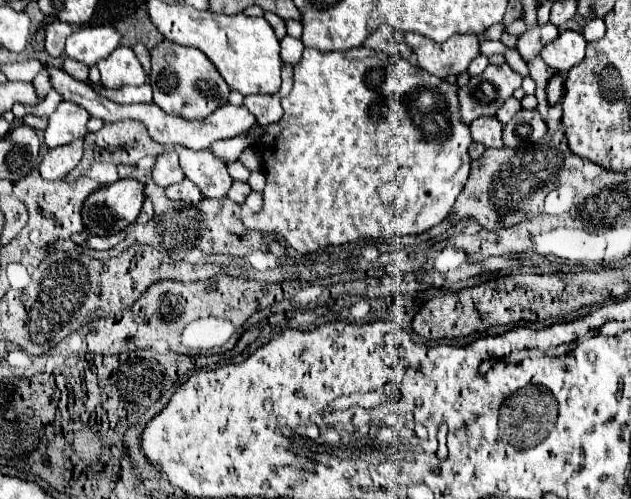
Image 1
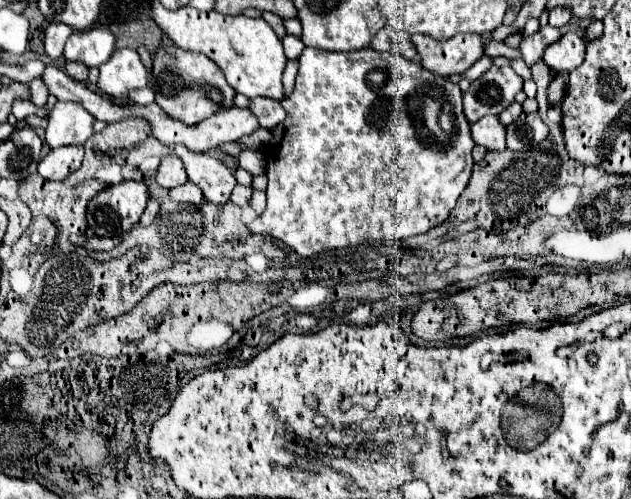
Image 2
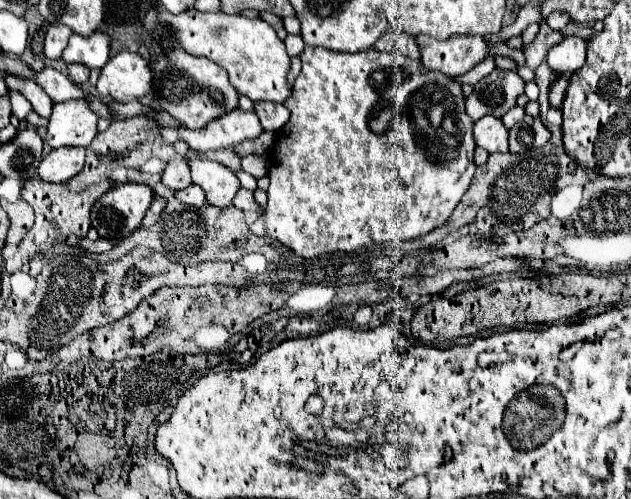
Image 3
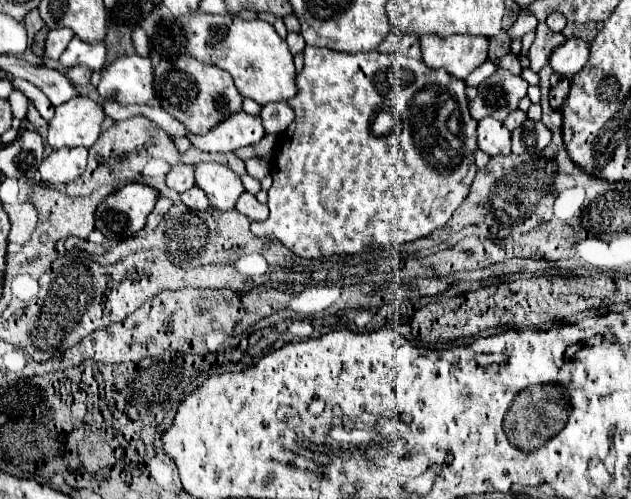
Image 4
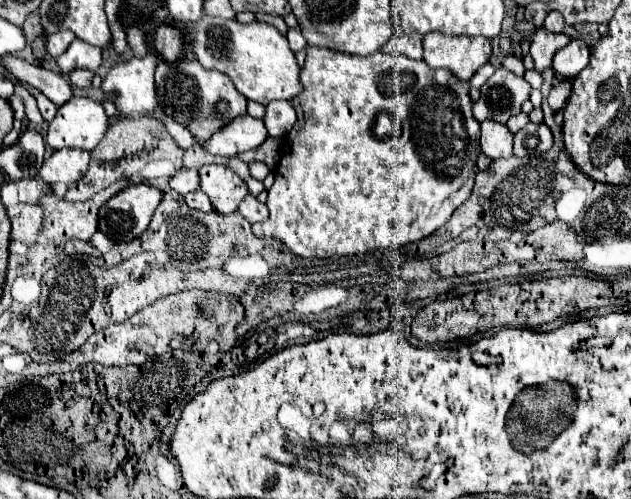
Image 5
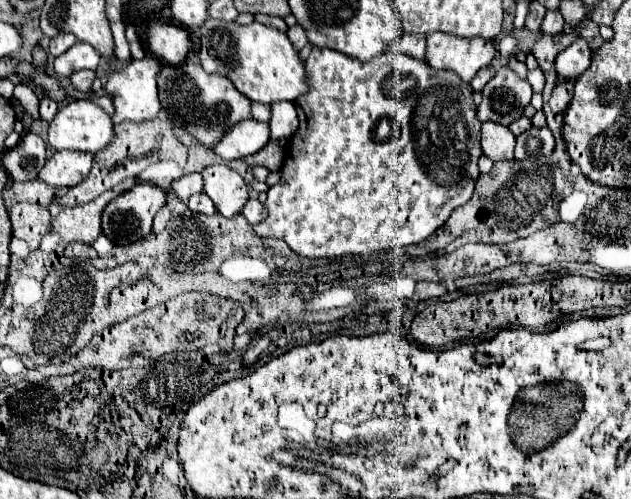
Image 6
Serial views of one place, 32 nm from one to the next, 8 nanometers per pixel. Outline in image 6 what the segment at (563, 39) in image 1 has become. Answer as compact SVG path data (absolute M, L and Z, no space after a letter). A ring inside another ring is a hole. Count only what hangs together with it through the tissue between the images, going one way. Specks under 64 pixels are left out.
M584 38L572 42L566 50L562 50L554 62L556 72L566 80L576 80L592 60L592 50Z

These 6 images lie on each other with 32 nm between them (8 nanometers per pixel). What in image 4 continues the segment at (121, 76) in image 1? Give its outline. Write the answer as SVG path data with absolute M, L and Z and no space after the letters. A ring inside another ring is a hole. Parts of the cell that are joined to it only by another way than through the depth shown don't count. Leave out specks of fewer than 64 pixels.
M136 54L118 58L102 74L98 92L104 98L108 98L108 100L118 102L120 106L152 106L154 100L156 100L156 94L154 94L154 64L152 64L152 58L150 56L140 58Z

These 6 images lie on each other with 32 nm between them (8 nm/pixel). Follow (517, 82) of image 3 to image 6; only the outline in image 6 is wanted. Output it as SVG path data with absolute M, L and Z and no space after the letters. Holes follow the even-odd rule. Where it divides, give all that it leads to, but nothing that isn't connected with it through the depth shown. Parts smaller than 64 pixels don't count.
M504 66L484 86L482 96L484 100L478 106L478 120L510 126L510 122L524 116L524 108L532 100L532 88L528 80L518 78L508 66Z

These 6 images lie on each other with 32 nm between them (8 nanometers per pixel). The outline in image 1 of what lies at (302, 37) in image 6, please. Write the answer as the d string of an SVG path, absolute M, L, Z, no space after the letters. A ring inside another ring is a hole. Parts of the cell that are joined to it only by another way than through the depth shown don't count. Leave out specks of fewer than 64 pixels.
M286 36L286 38L280 40L280 46L282 46L282 60L284 60L284 64L296 64L300 60L304 44L298 38Z

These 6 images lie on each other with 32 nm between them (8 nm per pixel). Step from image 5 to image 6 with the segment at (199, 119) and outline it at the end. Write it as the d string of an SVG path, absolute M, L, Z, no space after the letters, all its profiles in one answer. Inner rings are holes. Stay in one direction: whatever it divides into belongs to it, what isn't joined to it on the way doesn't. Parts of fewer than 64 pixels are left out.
M194 58L178 66L162 66L158 84L162 108L170 112L172 120L180 122L176 126L184 128L194 140L208 148L214 148L214 144L220 142L220 136L228 132L228 128L234 128L240 120L252 118L252 102L246 96L240 96L240 92L236 92L234 84L226 76L204 72L204 68Z

